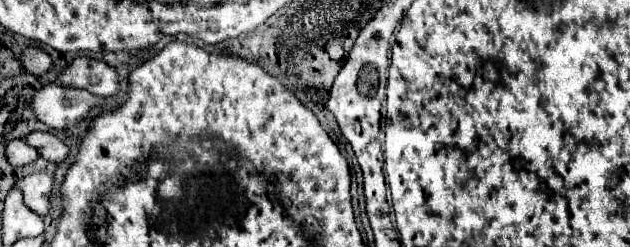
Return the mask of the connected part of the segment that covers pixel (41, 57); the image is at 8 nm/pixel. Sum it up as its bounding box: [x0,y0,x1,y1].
[21,48,51,76]

